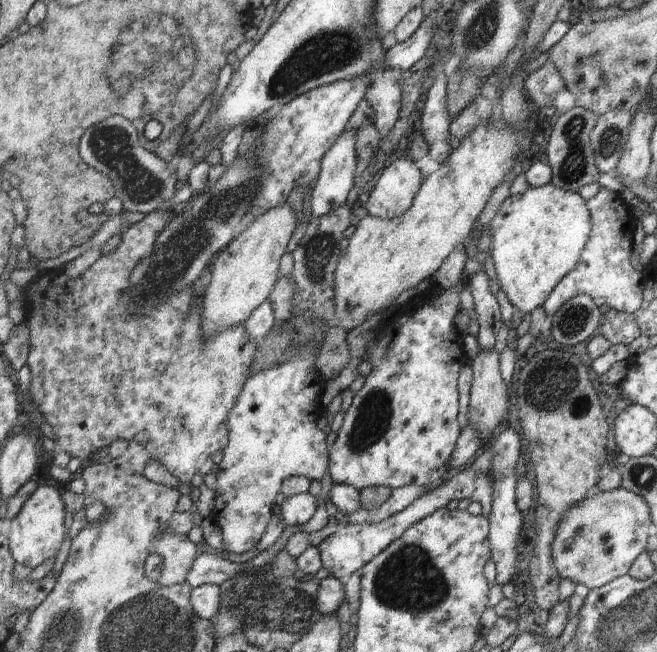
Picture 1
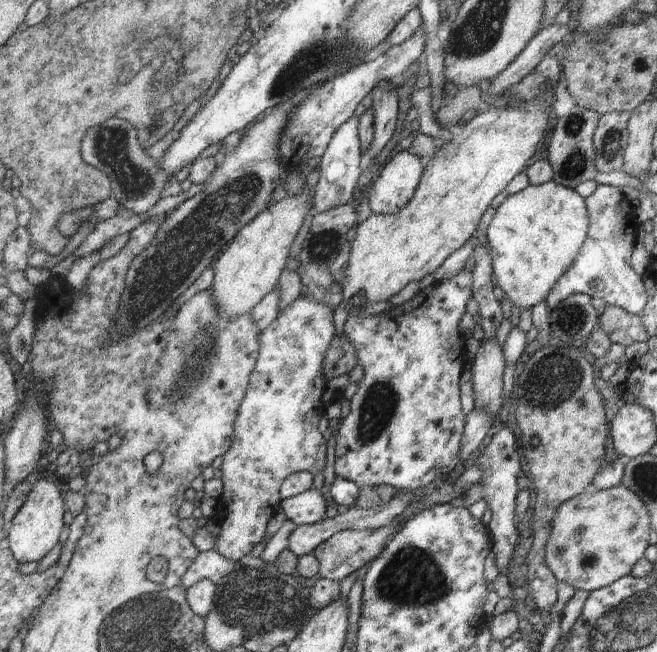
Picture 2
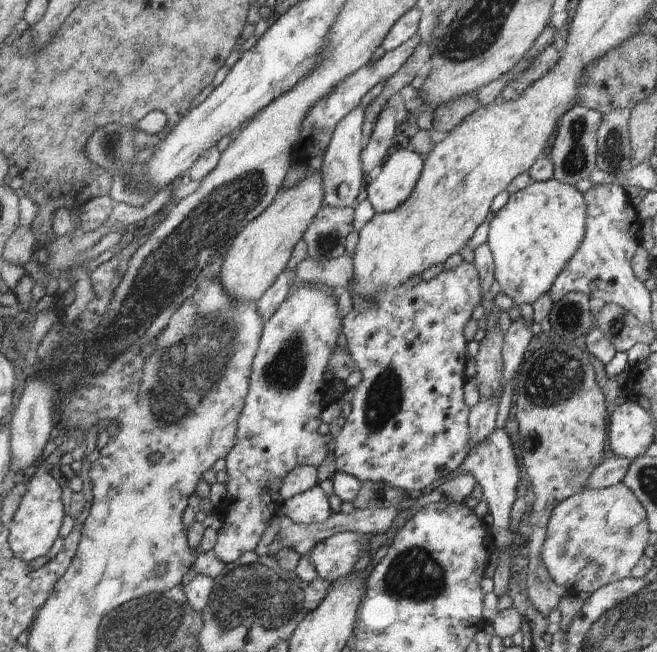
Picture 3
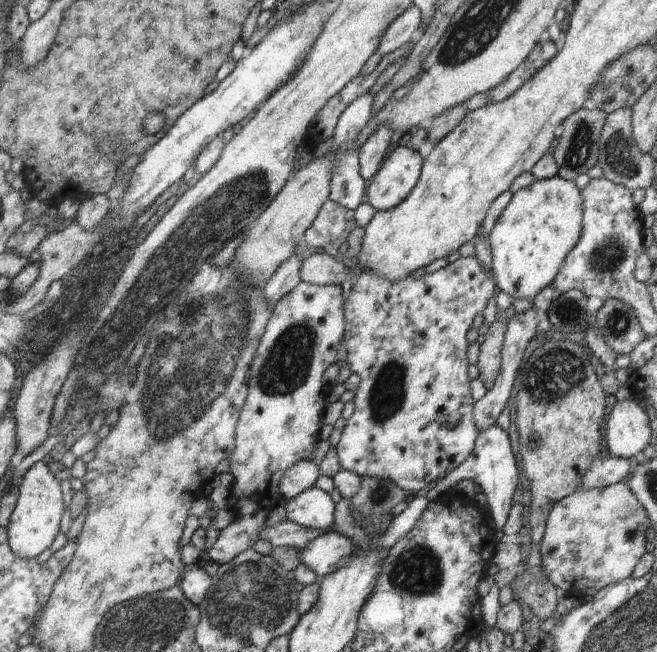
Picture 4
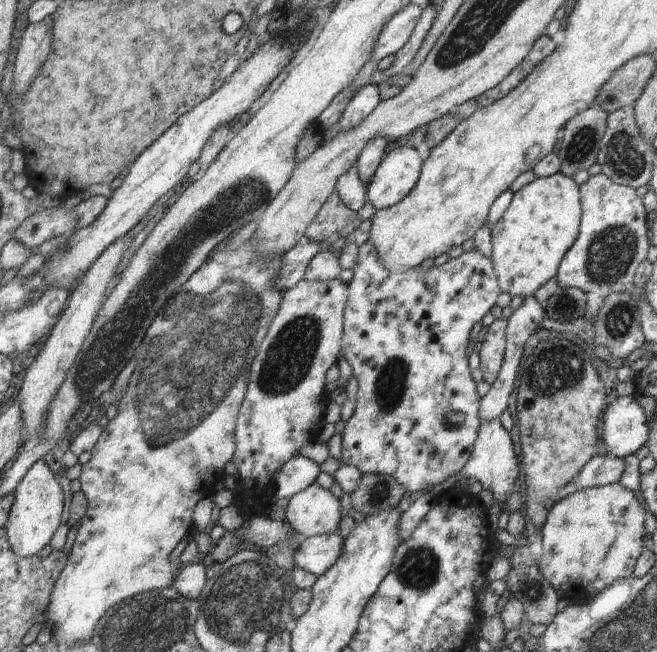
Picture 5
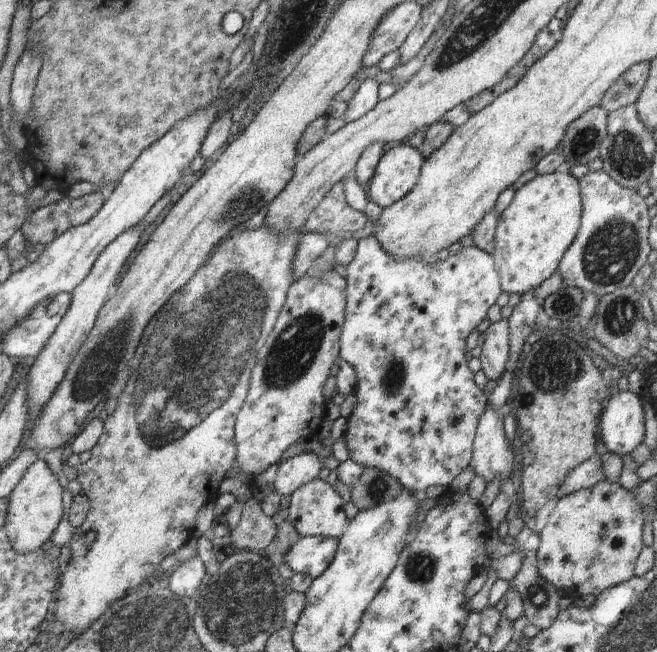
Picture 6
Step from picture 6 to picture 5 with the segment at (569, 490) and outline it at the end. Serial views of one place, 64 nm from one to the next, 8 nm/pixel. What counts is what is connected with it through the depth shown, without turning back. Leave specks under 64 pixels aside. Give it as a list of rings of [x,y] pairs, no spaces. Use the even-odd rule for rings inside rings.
[[[594,455],[594,458],[582,468],[582,472],[574,478],[571,489],[585,489],[607,484],[620,483],[624,472],[624,459],[607,455]]]

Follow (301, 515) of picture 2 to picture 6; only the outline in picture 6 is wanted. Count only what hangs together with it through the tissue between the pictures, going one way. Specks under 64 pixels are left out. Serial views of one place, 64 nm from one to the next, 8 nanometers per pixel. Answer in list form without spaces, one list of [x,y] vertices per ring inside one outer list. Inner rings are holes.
[[[319,477],[304,484],[290,495],[287,521],[296,528],[301,537],[326,536],[339,539],[349,523],[344,512],[345,500],[326,481]]]

